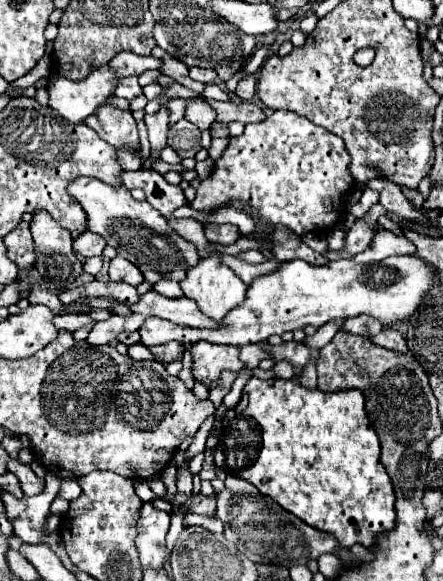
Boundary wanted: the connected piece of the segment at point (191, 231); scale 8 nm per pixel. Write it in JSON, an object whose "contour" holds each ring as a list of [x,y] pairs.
{"contour":[[[167,218],[167,220],[169,220],[169,224],[171,224],[185,240],[193,242],[193,244],[197,246],[197,250],[201,250],[201,256],[213,254],[213,252],[207,252],[209,240],[203,236],[203,224],[199,224],[199,222],[193,220],[193,218],[181,218],[181,220],[177,220],[177,218]]]}

